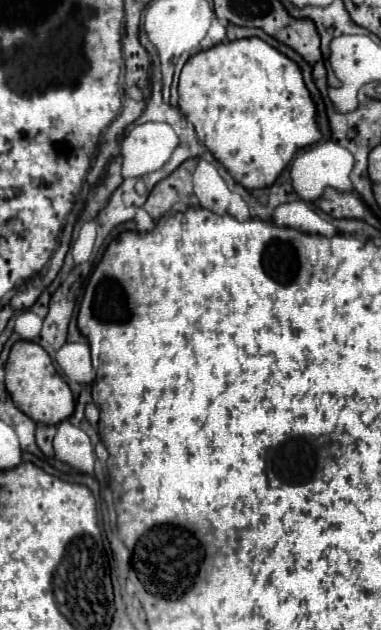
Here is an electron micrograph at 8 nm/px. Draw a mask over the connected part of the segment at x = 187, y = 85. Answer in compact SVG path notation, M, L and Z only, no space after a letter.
M260 37L218 43L212 49L192 55L180 73L178 94L178 108L192 121L200 141L204 141L214 159L218 159L244 189L270 187L296 151L318 143L322 137L316 123L316 103L304 85L302 69Z

